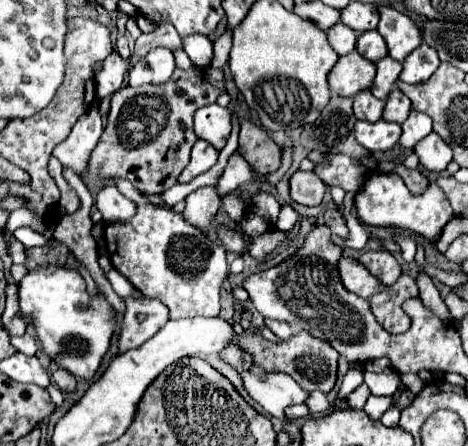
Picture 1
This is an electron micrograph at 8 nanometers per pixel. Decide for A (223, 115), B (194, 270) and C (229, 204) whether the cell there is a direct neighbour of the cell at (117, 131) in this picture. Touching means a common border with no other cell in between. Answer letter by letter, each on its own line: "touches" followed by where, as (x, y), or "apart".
A: touches (194, 115)
B: touches (131, 183)
C: apart

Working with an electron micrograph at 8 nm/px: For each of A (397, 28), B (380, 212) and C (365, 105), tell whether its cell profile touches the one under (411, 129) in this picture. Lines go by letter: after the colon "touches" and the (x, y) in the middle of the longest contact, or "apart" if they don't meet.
A: apart
B: apart
C: apart

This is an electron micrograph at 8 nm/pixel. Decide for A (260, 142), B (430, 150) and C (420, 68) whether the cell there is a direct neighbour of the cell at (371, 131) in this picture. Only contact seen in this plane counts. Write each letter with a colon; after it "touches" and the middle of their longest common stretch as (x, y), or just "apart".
A: apart
B: apart
C: apart

